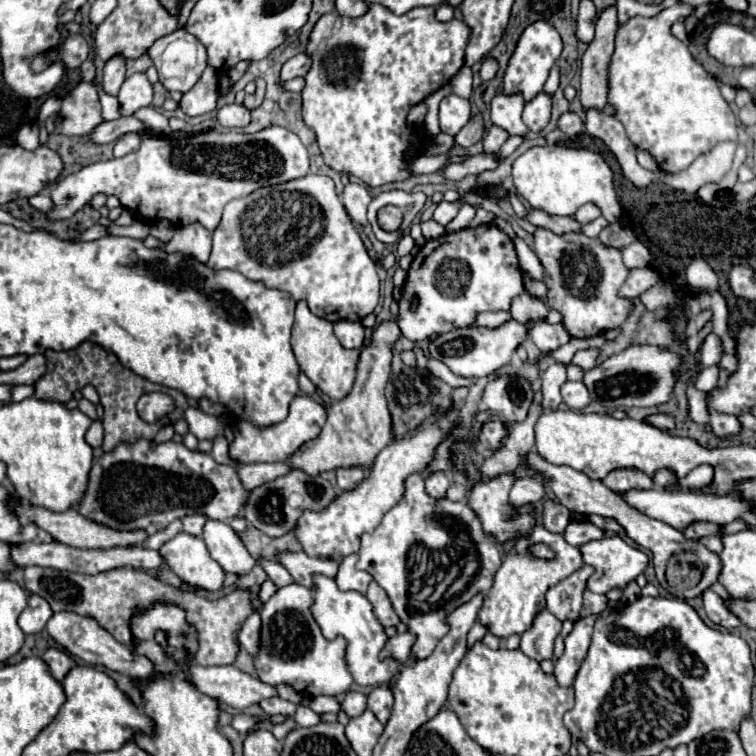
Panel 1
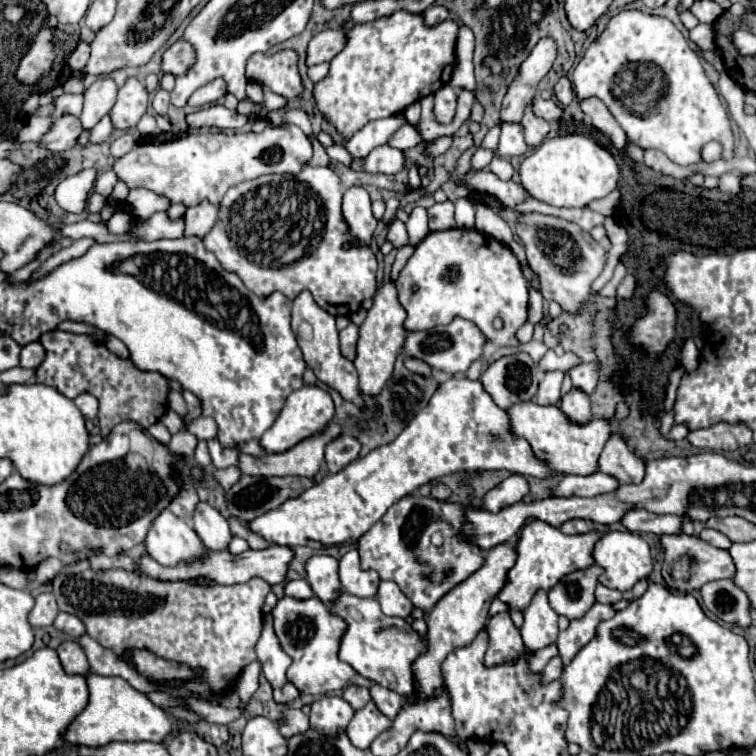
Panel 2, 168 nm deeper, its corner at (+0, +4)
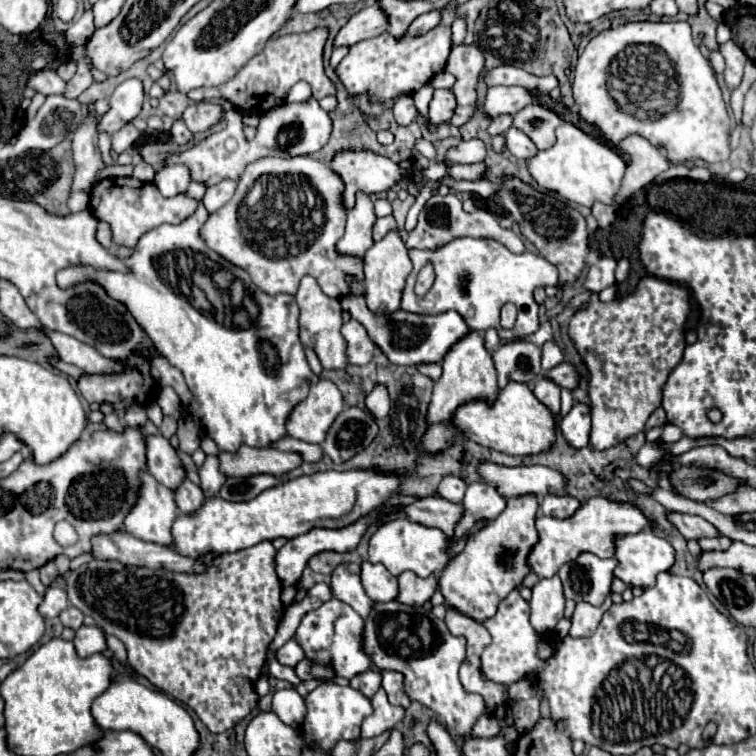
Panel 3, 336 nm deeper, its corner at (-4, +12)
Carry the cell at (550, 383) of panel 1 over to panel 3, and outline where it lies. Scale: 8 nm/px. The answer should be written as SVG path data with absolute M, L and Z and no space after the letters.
M546 376L540 378L534 384L534 396L542 404L546 404L552 410L552 414L558 414L560 412L560 386L554 380L550 380Z

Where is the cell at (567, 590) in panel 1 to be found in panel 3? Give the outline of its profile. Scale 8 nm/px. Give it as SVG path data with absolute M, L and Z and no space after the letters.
M592 554L578 556L572 564L564 564L558 572L562 586L564 586L564 596L574 602L588 602L592 606L600 606L604 602L604 598L610 594L610 582L614 578L614 574L612 574L614 568L616 568L616 558L604 560L604 558L598 558Z

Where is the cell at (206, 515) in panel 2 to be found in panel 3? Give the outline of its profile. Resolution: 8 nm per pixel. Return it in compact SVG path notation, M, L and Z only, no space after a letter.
M184 480L184 484L180 484L180 488L176 490L174 496L176 496L176 504L182 514L192 514L206 502L202 488L192 484L190 480Z

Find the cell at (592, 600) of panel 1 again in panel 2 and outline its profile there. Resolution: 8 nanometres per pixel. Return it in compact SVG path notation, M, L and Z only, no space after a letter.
M598 584L598 588L596 588L596 600L598 600L598 602L602 602L602 604L614 604L614 602L618 602L620 598L622 598L622 592Z

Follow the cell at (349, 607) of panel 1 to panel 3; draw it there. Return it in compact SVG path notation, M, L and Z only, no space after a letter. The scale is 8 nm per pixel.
M394 600L392 602L374 602L374 606L364 622L362 648L378 670L396 670L396 672L404 674L404 690L406 690L408 698L434 710L436 716L440 718L440 722L448 730L454 730L458 734L468 734L472 724L486 712L482 696L466 694L460 684L460 678L458 678L458 668L466 658L466 640L462 636L452 636L446 622L436 618L430 610L424 610L424 628L422 628L422 610L420 608L396 604Z

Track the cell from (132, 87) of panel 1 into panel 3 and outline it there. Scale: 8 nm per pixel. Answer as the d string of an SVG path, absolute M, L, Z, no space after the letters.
M138 78L124 80L114 94L110 96L110 110L102 116L98 130L106 130L110 134L118 132L124 124L134 120L144 104L144 86Z

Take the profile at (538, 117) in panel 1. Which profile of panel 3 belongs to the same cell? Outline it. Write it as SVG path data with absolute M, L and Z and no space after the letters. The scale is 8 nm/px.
M530 104L528 108L514 114L514 126L520 128L538 150L546 150L556 142L554 130L562 124L562 120L548 108L540 104Z

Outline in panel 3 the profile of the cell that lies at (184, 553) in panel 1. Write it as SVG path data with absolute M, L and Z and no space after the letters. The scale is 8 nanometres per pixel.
M142 472L140 500L126 516L126 532L160 546L172 546L172 524L178 516L174 492L158 484L148 472Z

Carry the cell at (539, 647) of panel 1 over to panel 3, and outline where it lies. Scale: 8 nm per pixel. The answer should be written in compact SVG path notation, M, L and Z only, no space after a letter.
M558 576L538 580L532 588L530 622L540 636L550 636L564 612L564 594Z

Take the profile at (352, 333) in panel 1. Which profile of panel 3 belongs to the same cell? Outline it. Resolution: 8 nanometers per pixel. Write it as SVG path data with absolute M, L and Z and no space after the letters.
M348 320L342 326L342 336L348 342L348 362L350 364L368 364L374 356L374 342L370 340L366 328L358 320Z

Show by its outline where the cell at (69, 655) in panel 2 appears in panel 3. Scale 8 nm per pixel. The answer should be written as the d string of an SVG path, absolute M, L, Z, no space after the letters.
M80 626L74 636L74 648L80 658L88 658L106 648L104 632L98 626Z

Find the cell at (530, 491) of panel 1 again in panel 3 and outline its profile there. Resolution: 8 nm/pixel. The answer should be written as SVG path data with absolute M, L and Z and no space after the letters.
M474 482L468 486L466 490L466 498L464 498L464 518L460 520L460 524L456 526L456 536L450 540L450 544L456 544L458 540L462 540L472 528L474 522L484 518L484 520L494 520L500 512L504 512L506 508L506 496L502 496L494 486L486 484L486 482Z

